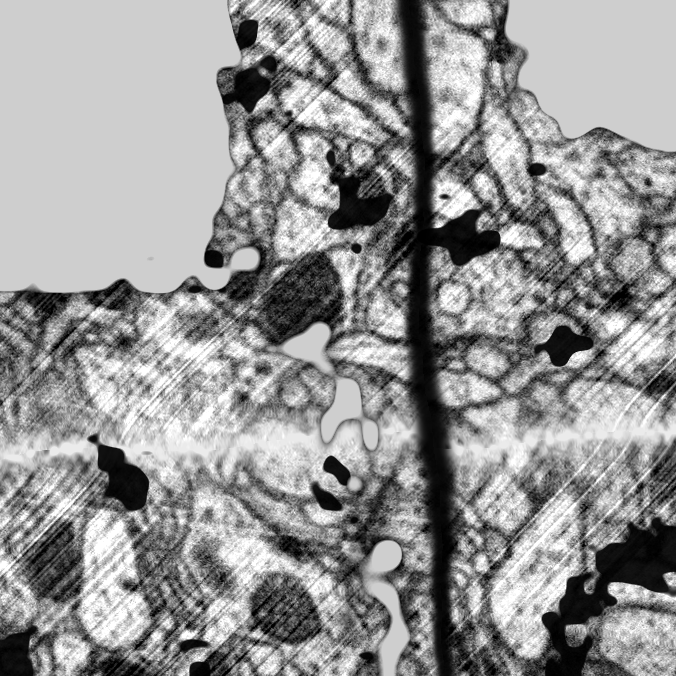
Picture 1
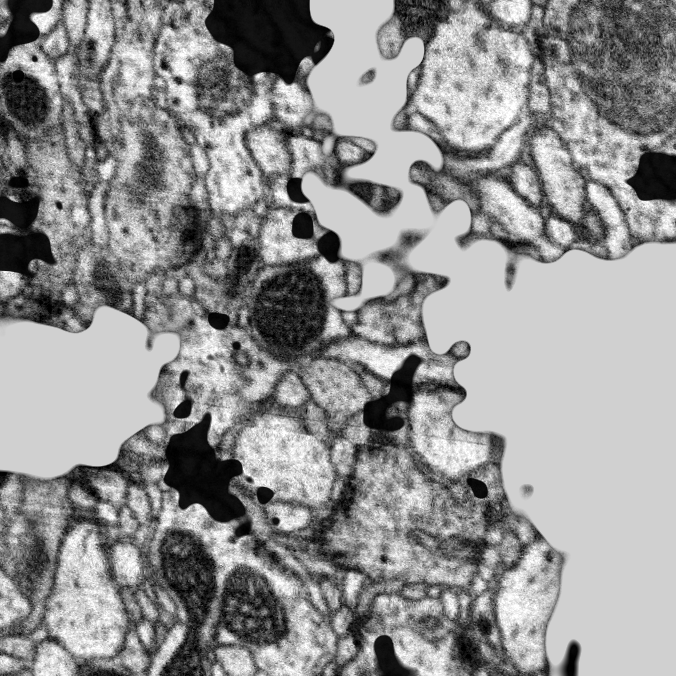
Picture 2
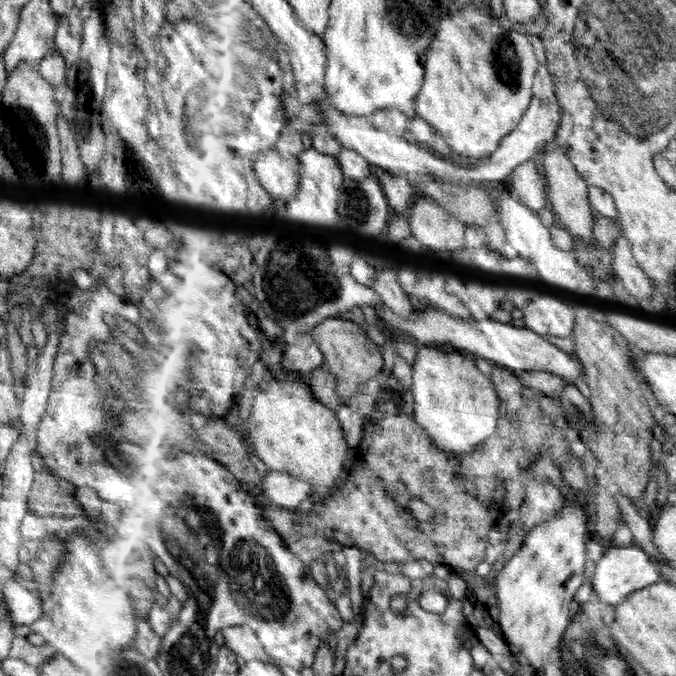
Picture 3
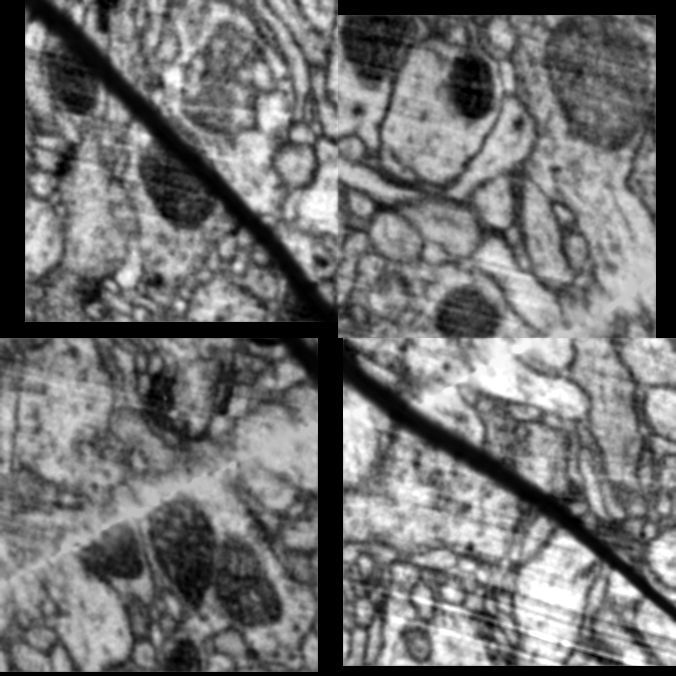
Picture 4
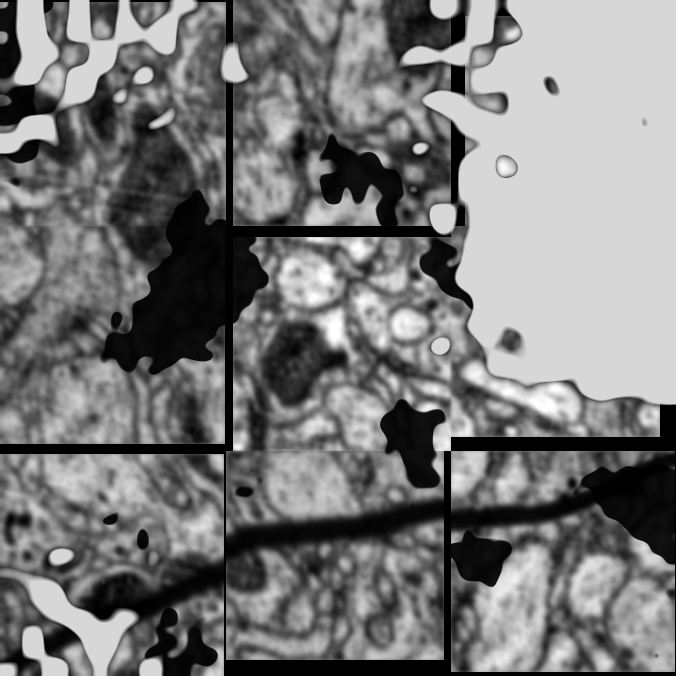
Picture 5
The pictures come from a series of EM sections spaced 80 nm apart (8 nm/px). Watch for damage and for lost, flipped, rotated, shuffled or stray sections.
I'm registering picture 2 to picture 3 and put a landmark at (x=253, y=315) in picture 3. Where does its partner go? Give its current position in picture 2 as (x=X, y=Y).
(x=245, y=355)

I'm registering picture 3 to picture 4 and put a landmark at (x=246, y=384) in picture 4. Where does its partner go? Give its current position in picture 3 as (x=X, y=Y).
(x=269, y=363)

